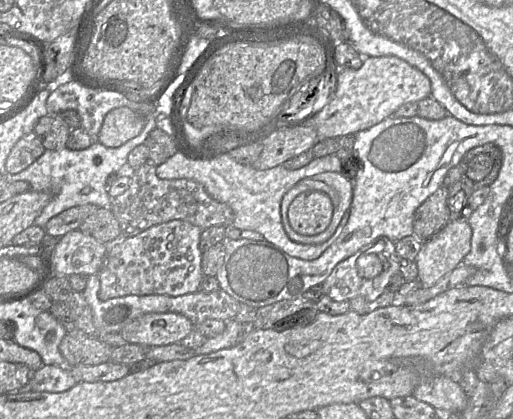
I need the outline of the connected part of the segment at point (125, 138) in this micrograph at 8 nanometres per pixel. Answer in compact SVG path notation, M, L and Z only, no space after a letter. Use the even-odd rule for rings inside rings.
M128 107L112 109L104 118L97 140L106 147L118 148L138 136L146 125L145 118Z

